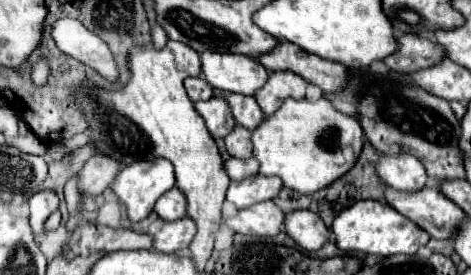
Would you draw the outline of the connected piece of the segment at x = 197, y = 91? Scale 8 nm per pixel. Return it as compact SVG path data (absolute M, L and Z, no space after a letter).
M188 77L184 81L184 87L188 91L188 97L192 103L196 101L206 101L210 99L214 93L212 93L212 87L208 87L208 83L202 79L202 77Z

